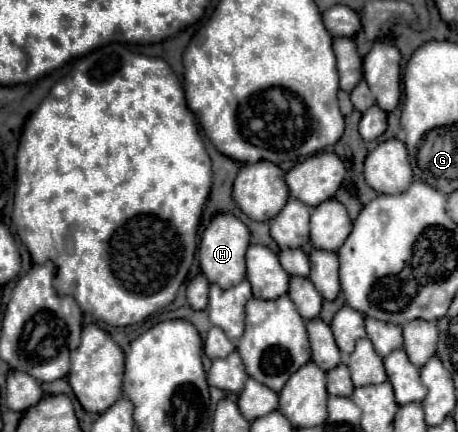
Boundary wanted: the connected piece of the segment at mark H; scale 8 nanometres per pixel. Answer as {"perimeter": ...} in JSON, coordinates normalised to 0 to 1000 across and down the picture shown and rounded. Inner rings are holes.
{"perimeter":[[[478,493],[465,502],[456,525],[439,544],[434,563],[434,613],[456,655],[469,655],[478,664],[509,664],[513,655],[535,646],[535,581],[544,572],[544,530],[539,521],[504,498],[504,493]]]}

